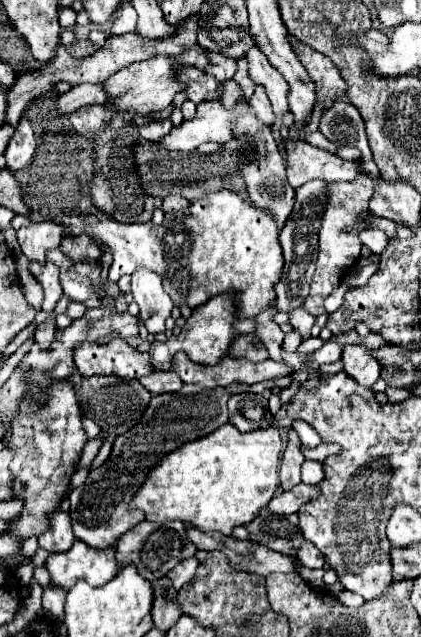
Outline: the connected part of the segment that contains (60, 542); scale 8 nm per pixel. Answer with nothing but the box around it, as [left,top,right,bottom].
[39,509,75,553]

